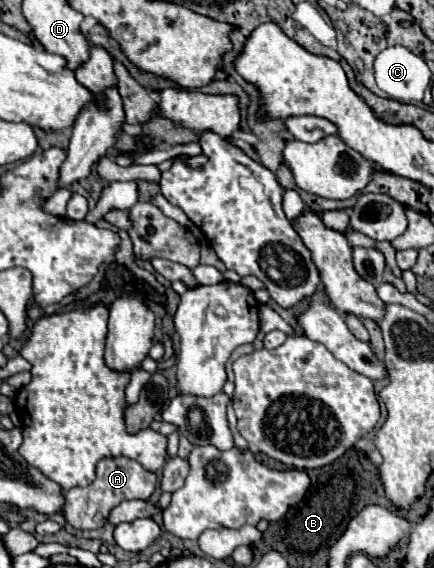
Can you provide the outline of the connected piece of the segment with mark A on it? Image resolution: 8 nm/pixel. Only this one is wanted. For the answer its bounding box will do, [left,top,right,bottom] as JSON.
[64,458,156,530]

